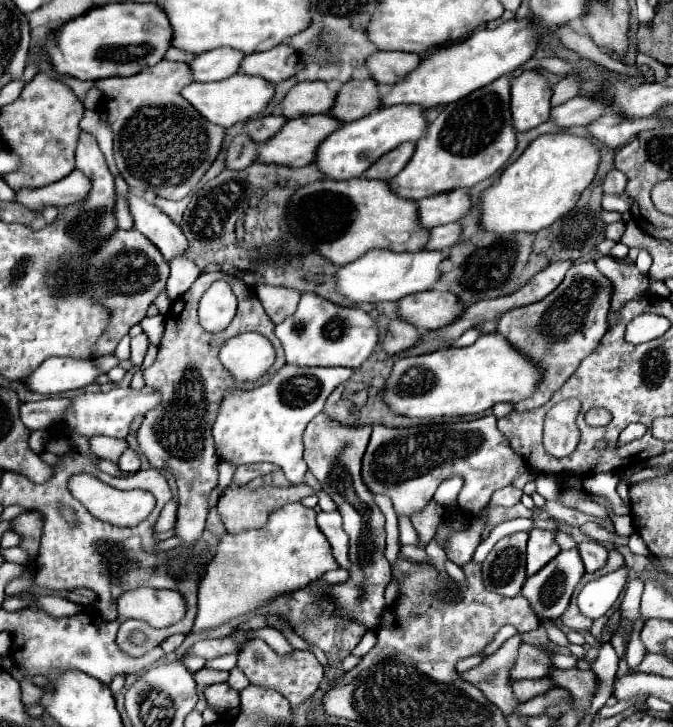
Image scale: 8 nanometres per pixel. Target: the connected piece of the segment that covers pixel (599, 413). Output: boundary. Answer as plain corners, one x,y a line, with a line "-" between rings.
591,409
587,413
587,423
589,425
607,425
609,421
611,421
611,415
605,409

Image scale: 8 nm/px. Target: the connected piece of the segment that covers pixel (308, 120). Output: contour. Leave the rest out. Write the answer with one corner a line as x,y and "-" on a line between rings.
309,115
309,117
291,119
285,123
285,127
279,131
279,135
275,135
267,143
259,145
259,159
257,161
287,165
287,167
309,165
315,161
317,147
325,141
325,137
329,137
333,131
337,131
339,125
341,123
337,123
337,119
333,119
331,115

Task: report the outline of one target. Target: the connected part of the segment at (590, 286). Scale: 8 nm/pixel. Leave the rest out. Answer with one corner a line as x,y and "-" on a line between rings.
593,261
573,263
561,285
545,299
511,309
499,319
499,329
511,345
525,351
537,365
545,367
545,379
537,393
521,403
515,403
517,411
531,411
543,407
551,395
577,371
579,363
589,357
607,331
607,313
611,305
611,281
601,275

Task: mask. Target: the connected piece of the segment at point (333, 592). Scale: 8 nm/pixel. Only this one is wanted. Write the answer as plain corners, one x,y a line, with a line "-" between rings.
325,413
317,415
305,429
305,463
309,471
317,477
323,491
339,505
343,517
343,529
349,535
349,559
351,573
345,583
331,585
325,595
339,609
341,617
349,617
367,629
375,629
381,621
385,605
385,587
391,581
391,565
385,559
385,517
379,511
371,491
361,481
361,459
367,449
371,435
371,425
365,427
345,427
329,419

